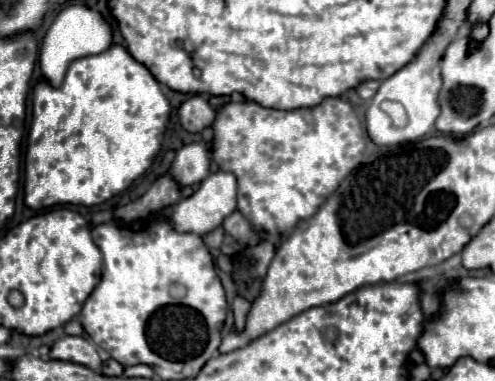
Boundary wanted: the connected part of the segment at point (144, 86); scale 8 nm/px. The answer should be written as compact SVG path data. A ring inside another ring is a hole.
M113 45L111 49L99 53L99 55L89 55L89 57L81 57L77 61L71 63L67 75L65 75L65 81L61 87L51 87L47 81L39 81L35 87L33 87L33 121L31 121L31 129L29 129L29 137L27 137L27 153L25 153L25 185L23 185L23 191L25 191L25 203L31 207L31 209L45 209L45 207L53 207L53 205L65 205L65 203L71 203L71 205L99 205L107 199L111 199L113 195L121 193L123 189L127 189L155 159L155 155L159 153L161 149L161 139L165 135L165 129L167 129L167 117L169 117L169 101L167 97L163 95L157 79L151 75L151 71L133 59L133 55L129 55L129 51L123 47L123 45Z

